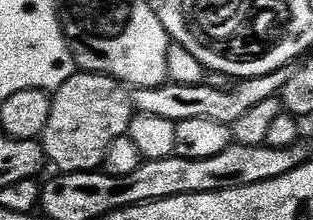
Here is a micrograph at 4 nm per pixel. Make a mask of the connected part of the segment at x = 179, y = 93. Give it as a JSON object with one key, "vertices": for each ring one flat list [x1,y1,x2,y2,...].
{"vertices":[[294,64,281,67,264,77,249,77,238,82,239,85,230,93,227,89,214,89,211,83,202,85,173,85,166,84,152,89,135,89,133,93,133,105,138,112,145,115,159,115,161,119,169,119,173,122,185,119,213,119,222,125,234,127,237,119,245,115,245,111,257,107,257,103,265,103,265,99,279,97,283,92,285,83,293,79,296,66]]}

